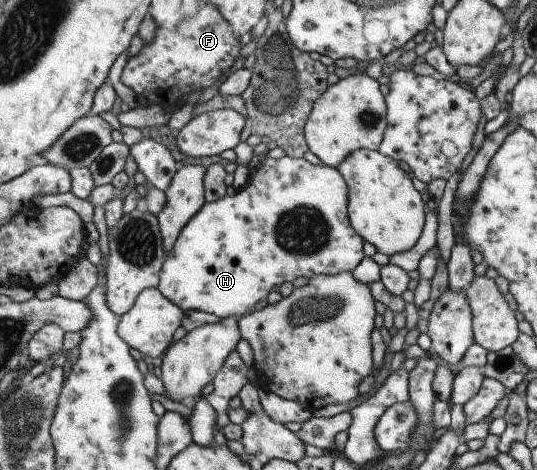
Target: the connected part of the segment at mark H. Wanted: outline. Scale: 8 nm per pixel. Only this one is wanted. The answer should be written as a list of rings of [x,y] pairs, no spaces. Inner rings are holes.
[[[285,155],[280,159],[266,157],[260,167],[255,168],[250,174],[250,180],[245,188],[241,188],[234,195],[221,197],[219,201],[206,202],[205,205],[187,222],[173,249],[167,254],[163,262],[159,277],[159,291],[171,303],[180,307],[185,313],[189,311],[205,311],[217,317],[238,317],[251,312],[258,301],[267,299],[274,287],[281,287],[283,283],[291,282],[297,277],[313,279],[318,275],[339,275],[344,271],[352,272],[365,258],[364,239],[353,229],[349,221],[347,207],[349,207],[349,191],[343,175],[337,168],[323,165],[314,165],[305,158],[293,158]]]

